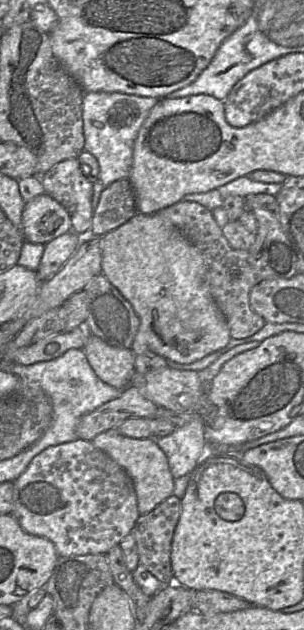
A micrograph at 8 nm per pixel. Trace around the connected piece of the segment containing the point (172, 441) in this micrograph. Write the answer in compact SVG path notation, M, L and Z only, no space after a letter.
M198 413L191 422L176 427L170 435L153 438L166 455L174 479L190 474L207 453L204 423Z

